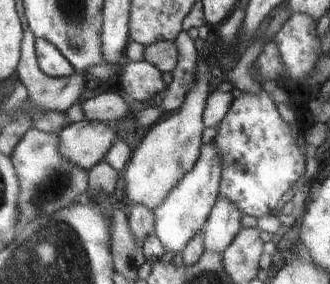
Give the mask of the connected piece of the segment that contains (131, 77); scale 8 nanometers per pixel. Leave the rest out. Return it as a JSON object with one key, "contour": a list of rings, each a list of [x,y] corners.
{"contour":[[[124,60],[120,71],[120,84],[136,102],[152,99],[166,88],[162,72],[148,61]]]}

